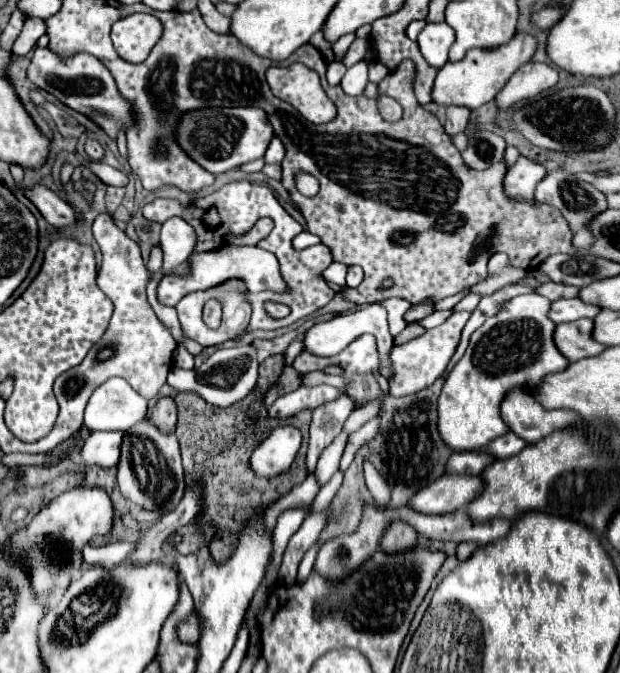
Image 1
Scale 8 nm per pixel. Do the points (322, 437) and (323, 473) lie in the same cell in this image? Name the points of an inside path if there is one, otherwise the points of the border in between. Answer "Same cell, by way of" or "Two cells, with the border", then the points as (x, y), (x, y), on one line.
Two cells, with the border (315, 472), (322, 451), (343, 430)

